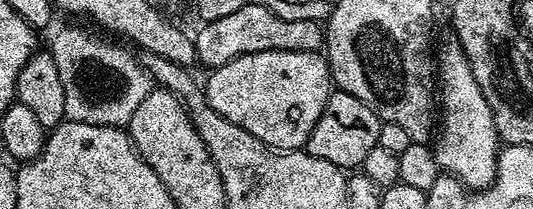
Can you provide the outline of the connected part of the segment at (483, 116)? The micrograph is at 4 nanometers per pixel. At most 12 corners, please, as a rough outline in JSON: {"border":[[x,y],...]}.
{"border":[[456,37],[435,47],[437,166],[467,189],[497,174],[491,105]]}

